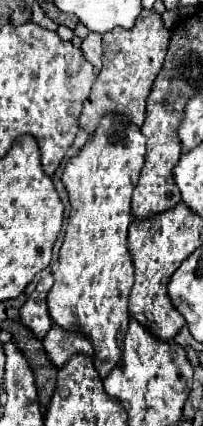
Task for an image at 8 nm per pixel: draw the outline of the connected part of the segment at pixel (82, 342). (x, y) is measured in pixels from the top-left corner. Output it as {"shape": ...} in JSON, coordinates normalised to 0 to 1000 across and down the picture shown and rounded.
{"shape":[[[261,763],[261,772],[222,786],[212,810],[222,810],[232,833],[251,838],[261,857],[281,857],[281,862],[300,862],[330,847],[330,838],[350,838],[369,829],[458,833],[458,810],[429,786],[409,786],[389,777],[330,777],[281,763]]]}

